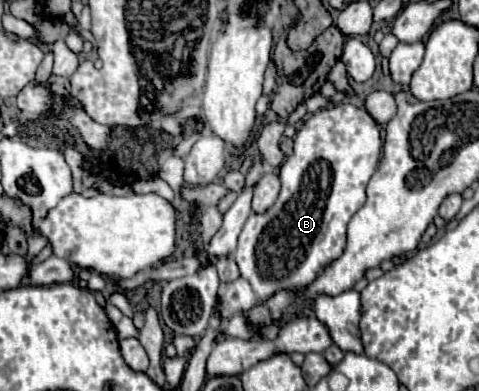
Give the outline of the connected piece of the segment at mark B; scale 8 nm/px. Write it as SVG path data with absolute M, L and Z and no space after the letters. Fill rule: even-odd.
M353 104L329 106L313 114L295 134L295 150L281 164L281 194L265 214L251 214L245 222L233 258L241 276L253 286L261 302L267 302L279 290L301 292L307 288L345 248L347 222L365 204L365 188L379 164L381 130L365 108Z

